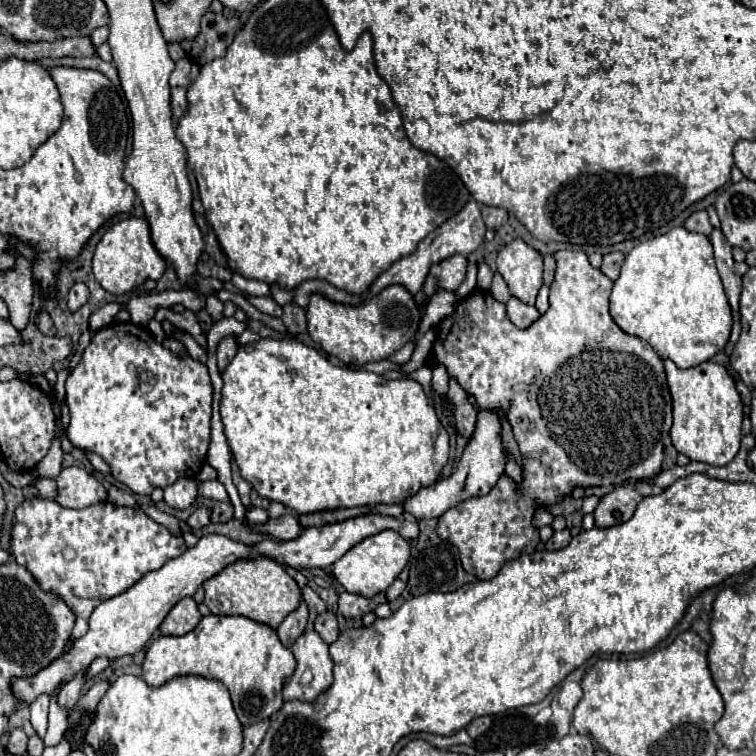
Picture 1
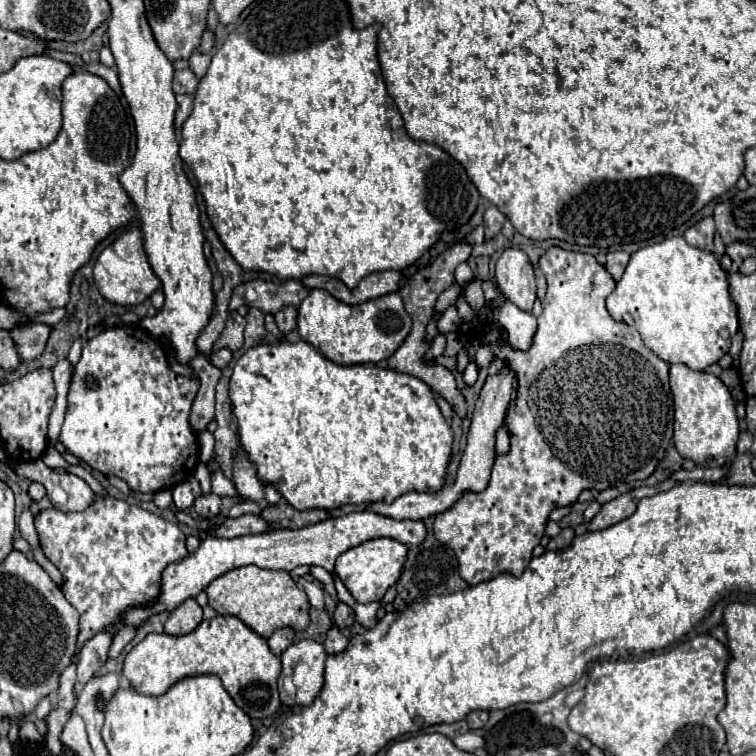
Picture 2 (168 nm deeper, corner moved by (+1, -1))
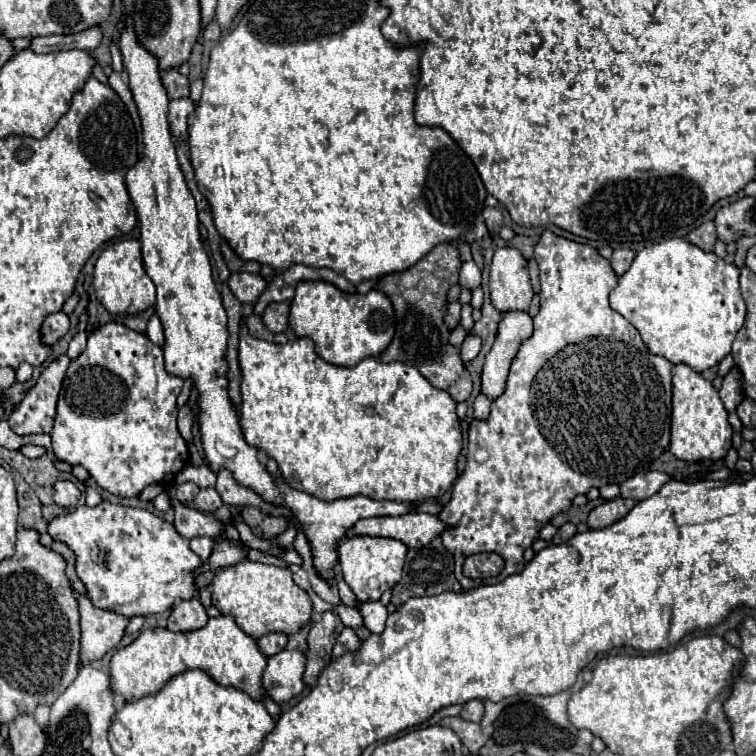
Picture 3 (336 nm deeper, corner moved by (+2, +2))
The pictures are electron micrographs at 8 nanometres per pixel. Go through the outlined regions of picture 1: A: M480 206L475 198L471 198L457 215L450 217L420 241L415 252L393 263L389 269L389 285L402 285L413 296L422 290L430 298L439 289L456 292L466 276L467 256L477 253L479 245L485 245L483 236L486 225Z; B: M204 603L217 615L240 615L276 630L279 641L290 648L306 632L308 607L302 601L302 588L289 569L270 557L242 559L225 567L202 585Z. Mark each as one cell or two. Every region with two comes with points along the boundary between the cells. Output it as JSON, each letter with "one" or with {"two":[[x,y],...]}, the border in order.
{"A":{"two":[[466,258],[462,254],[456,253],[437,262],[426,274],[422,289]]},"B":{"two":[[302,601],[276,627],[276,630]]}}

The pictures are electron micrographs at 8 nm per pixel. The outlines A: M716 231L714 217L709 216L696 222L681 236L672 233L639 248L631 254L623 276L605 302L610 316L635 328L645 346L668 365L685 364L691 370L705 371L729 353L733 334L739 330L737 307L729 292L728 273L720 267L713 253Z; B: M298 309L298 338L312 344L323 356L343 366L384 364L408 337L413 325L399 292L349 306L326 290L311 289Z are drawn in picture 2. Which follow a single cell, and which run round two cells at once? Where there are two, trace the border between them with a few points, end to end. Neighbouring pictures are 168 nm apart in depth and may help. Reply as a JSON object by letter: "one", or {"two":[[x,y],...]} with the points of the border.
{"A":{"two":[[683,234],[683,237],[692,245],[712,252]]},"B":"one"}

